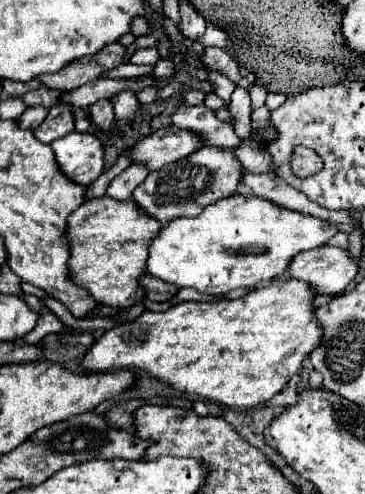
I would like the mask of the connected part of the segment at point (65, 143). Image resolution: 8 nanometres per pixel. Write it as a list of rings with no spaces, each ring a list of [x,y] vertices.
[[[68,133],[50,143],[56,163],[78,185],[90,185],[104,171],[102,143],[92,133]]]

